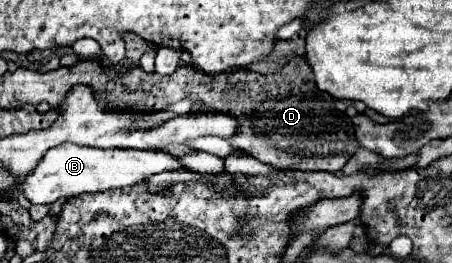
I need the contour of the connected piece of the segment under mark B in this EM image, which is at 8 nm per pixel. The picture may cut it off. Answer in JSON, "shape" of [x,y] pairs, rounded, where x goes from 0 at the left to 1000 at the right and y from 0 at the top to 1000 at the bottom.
{"shape":[[[135,544],[100,582],[91,620],[73,643],[73,665],[51,688],[46,734],[69,772],[113,779],[126,757],[179,741],[179,734],[215,734],[254,711],[290,711],[303,688],[330,681],[343,658],[400,643],[396,612],[369,582],[352,574],[303,574],[303,567],[223,567],[201,551],[166,551]]]}

